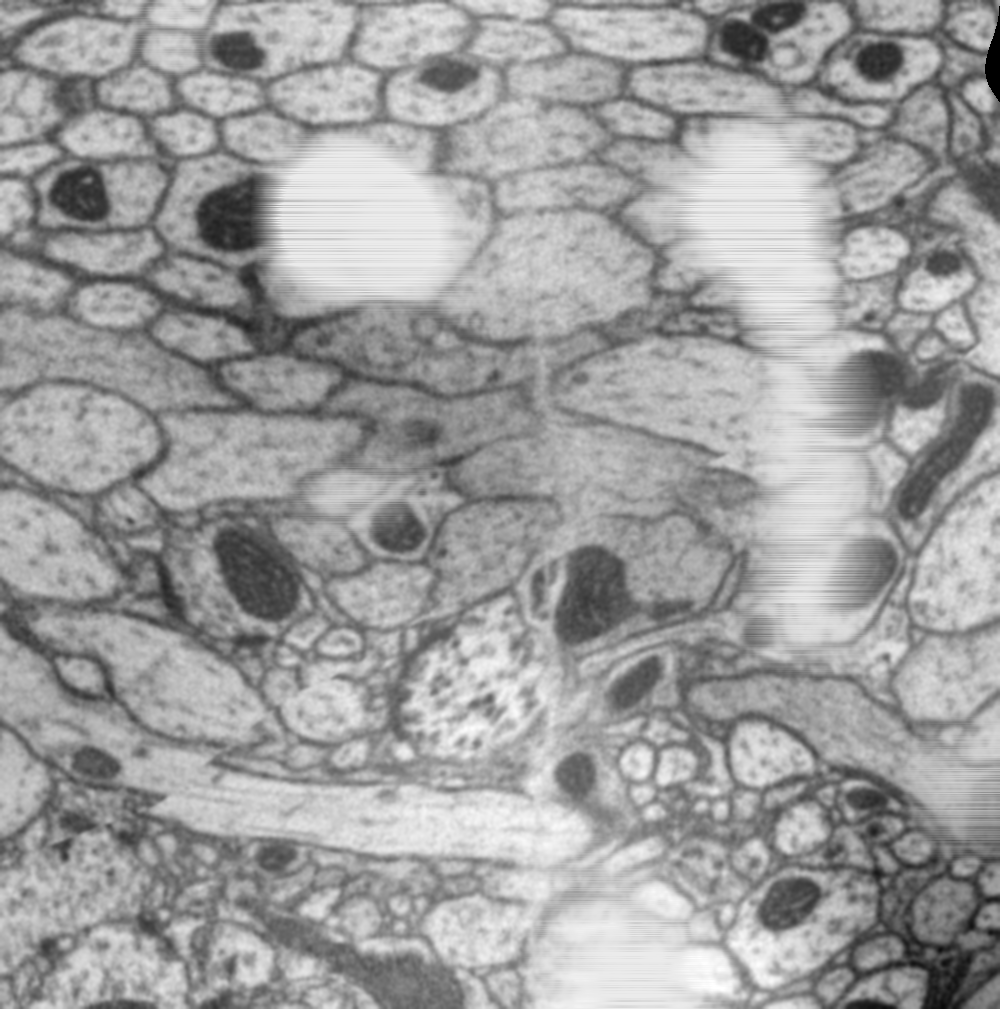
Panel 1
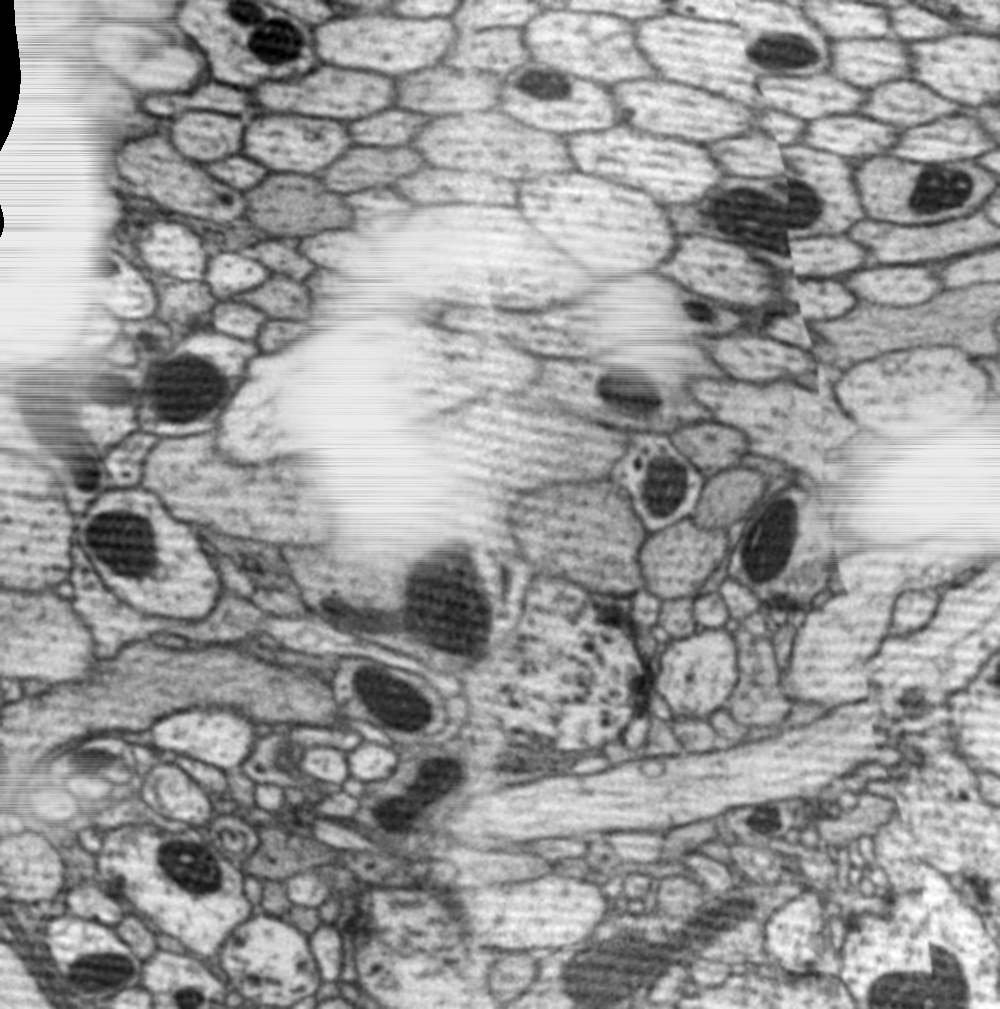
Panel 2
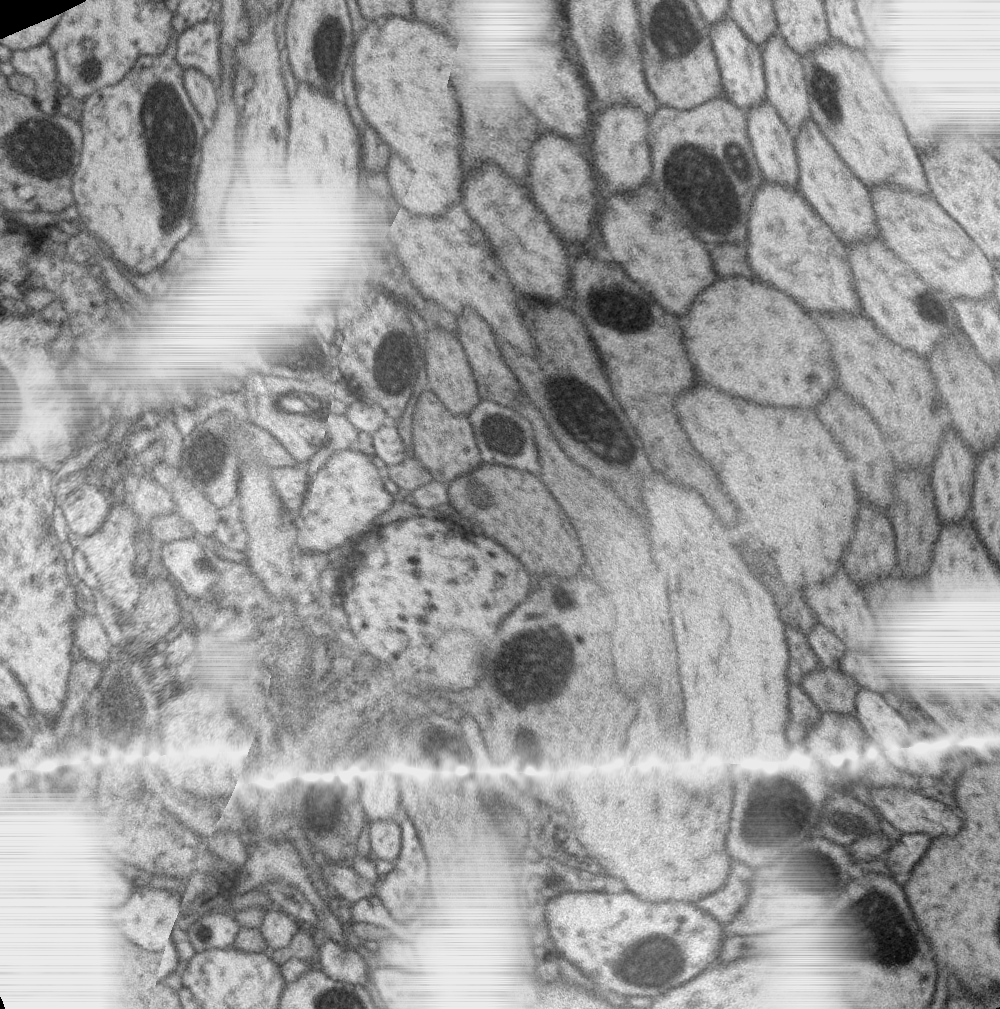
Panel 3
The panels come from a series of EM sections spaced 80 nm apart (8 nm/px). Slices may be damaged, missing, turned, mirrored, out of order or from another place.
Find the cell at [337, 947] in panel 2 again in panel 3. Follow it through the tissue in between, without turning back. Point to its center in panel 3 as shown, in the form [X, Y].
[215, 932]

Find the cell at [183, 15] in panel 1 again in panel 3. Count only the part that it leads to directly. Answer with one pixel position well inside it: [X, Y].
[842, 22]

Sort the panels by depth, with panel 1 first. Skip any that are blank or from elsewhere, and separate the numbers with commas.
1, 2, 3

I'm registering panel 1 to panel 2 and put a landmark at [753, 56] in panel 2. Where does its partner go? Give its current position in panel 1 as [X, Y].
[247, 58]

